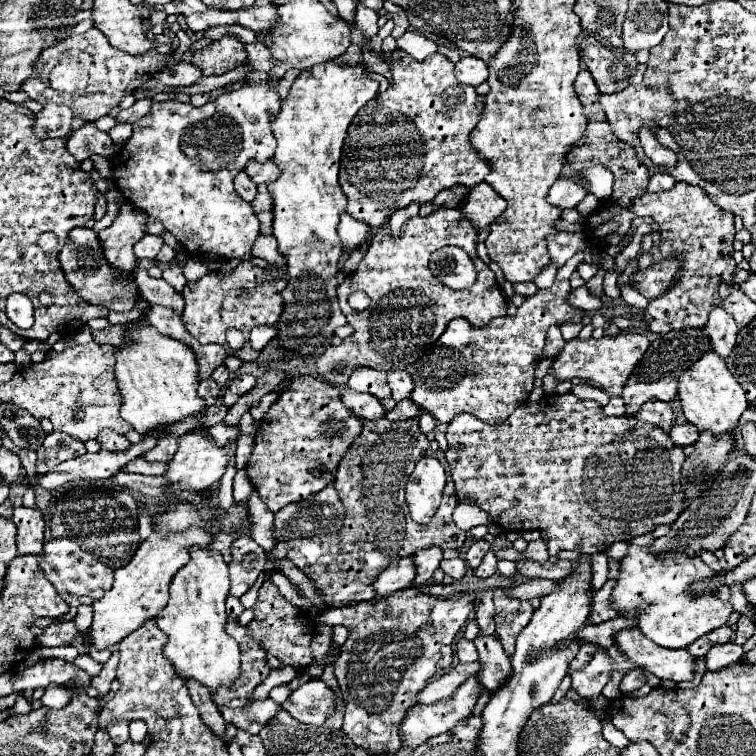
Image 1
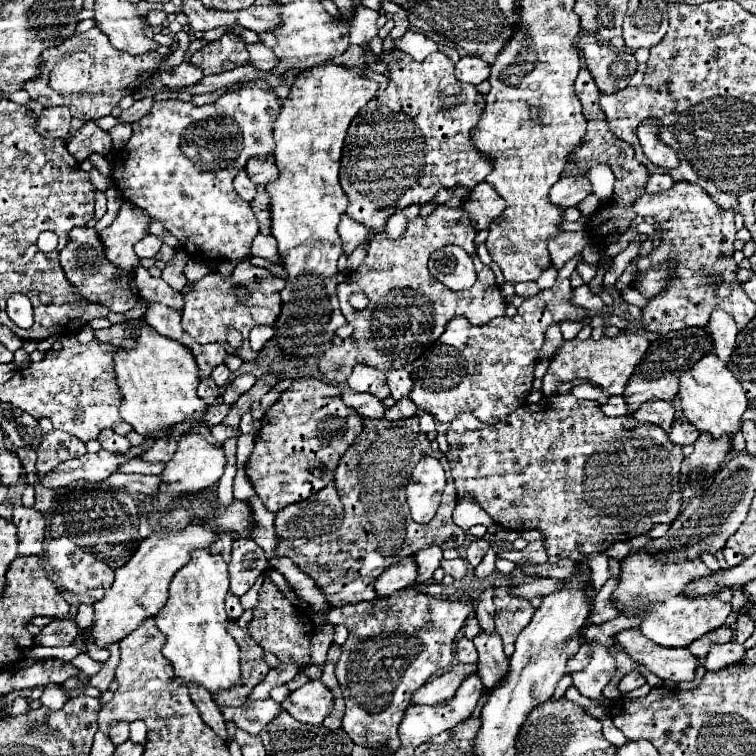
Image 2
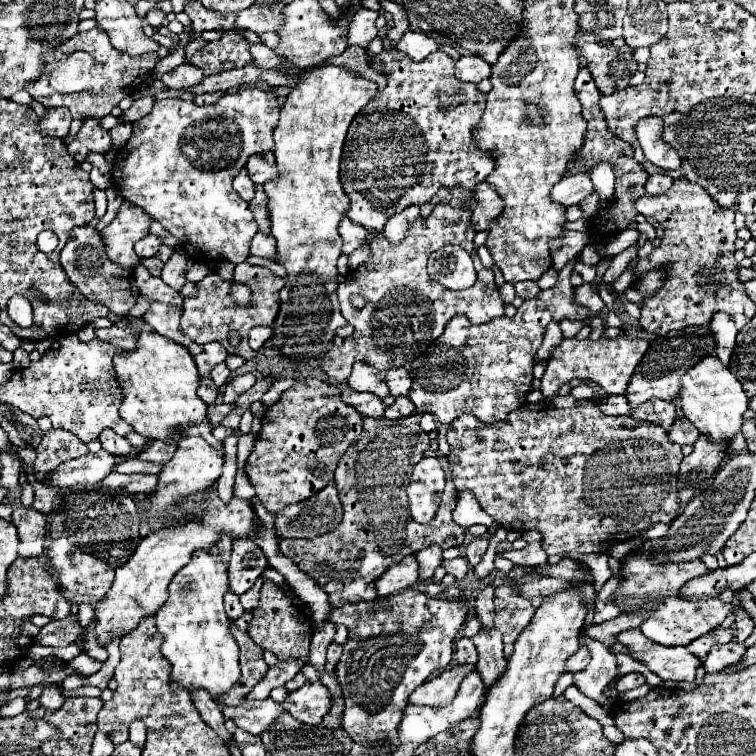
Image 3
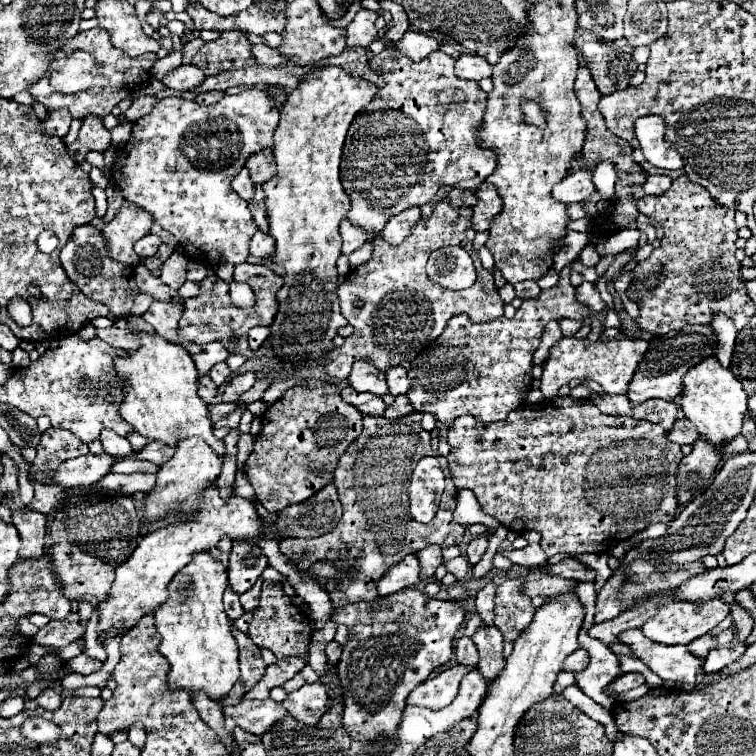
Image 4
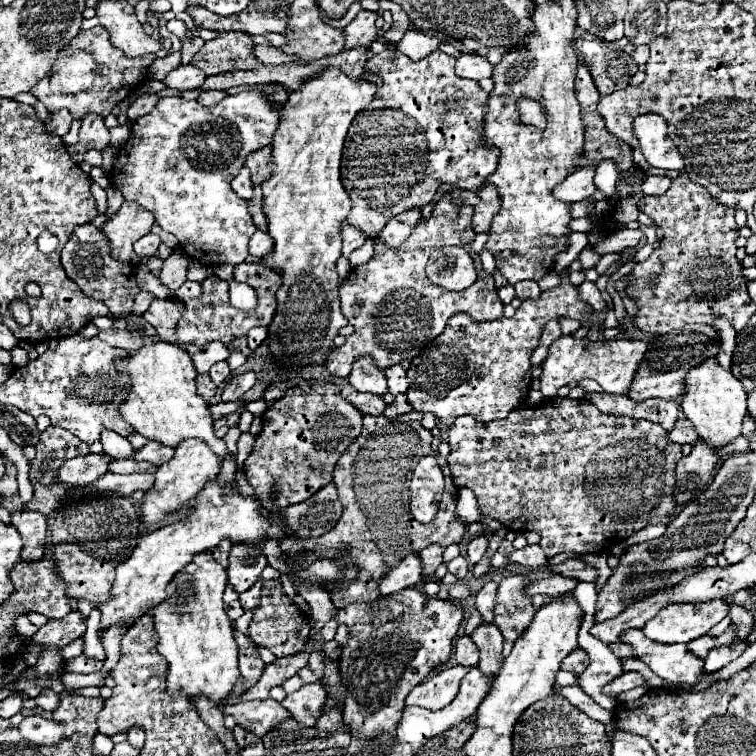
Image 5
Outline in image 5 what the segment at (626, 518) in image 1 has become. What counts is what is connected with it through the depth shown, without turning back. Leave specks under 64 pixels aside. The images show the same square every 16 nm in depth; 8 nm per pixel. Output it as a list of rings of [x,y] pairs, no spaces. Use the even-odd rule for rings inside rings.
[[[552,398],[544,400],[536,406],[530,406],[524,410],[513,410],[504,418],[496,422],[478,422],[472,420],[472,416],[460,416],[452,426],[448,434],[450,444],[450,456],[448,466],[452,472],[452,480],[458,488],[470,488],[476,494],[478,508],[482,514],[500,520],[508,530],[514,532],[536,532],[540,534],[540,548],[548,558],[560,554],[560,552],[574,552],[574,554],[598,554],[598,552],[610,552],[620,540],[628,538],[632,532],[646,528],[648,524],[668,524],[670,516],[674,514],[674,466],[682,458],[680,444],[674,444],[668,440],[666,430],[660,424],[652,424],[648,420],[634,420],[634,418],[618,418],[614,414],[600,412],[592,402],[588,400],[570,400],[570,398]],[[500,438],[500,444],[496,446],[494,440]]]

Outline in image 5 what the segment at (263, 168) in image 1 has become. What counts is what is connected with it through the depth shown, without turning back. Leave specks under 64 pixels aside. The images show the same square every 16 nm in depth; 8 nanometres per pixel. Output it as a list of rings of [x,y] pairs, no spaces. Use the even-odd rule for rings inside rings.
[[[260,148],[260,150],[254,150],[252,154],[248,154],[246,158],[246,166],[250,168],[250,174],[252,174],[252,182],[254,184],[260,184],[264,178],[268,178],[268,170],[270,170],[270,148]]]

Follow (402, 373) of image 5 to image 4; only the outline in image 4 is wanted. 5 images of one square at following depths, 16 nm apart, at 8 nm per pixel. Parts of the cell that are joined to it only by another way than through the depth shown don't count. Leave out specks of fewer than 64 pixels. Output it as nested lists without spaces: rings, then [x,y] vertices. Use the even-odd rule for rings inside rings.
[[[392,366],[386,370],[386,380],[388,380],[388,388],[390,394],[398,396],[398,394],[406,394],[410,388],[410,382],[406,378],[406,370],[402,366]]]

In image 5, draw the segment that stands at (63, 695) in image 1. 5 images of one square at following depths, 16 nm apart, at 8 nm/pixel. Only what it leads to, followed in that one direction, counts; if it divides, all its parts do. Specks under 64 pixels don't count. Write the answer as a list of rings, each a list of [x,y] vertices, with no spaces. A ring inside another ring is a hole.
[[[46,688],[46,690],[42,690],[34,700],[36,700],[36,706],[38,706],[38,708],[42,708],[42,710],[46,710],[46,712],[54,712],[54,710],[58,708],[60,696],[58,696],[54,690]]]

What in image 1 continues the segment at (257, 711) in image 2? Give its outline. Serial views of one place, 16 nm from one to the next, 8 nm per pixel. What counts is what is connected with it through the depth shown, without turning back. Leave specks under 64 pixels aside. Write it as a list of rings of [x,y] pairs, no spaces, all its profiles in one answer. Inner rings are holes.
[[[272,698],[250,700],[242,708],[220,708],[226,722],[232,722],[236,728],[242,728],[250,734],[258,734],[260,728],[264,728],[264,724],[268,724],[268,720],[272,720],[272,716],[276,716],[276,712],[280,710],[282,706],[276,704]]]

